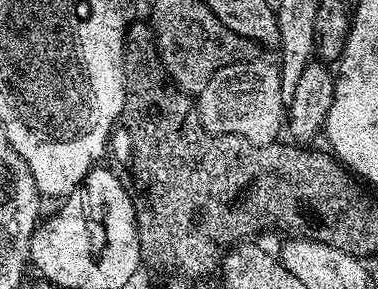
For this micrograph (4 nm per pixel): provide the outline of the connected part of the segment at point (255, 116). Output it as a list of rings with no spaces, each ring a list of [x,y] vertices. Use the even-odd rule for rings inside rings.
[[[275,62],[268,65],[238,65],[224,69],[211,81],[210,87],[197,94],[199,122],[209,133],[240,135],[252,143],[270,145],[279,140],[278,132],[284,129],[284,102],[280,91],[280,69]]]

